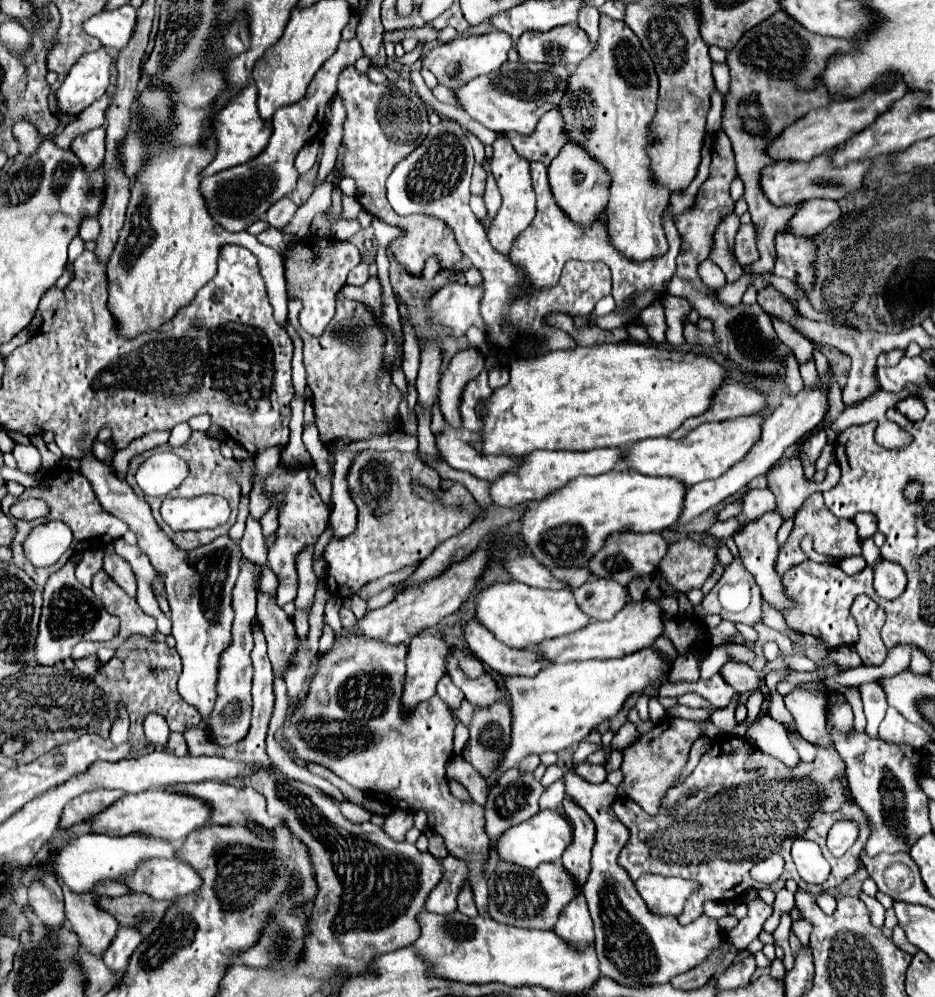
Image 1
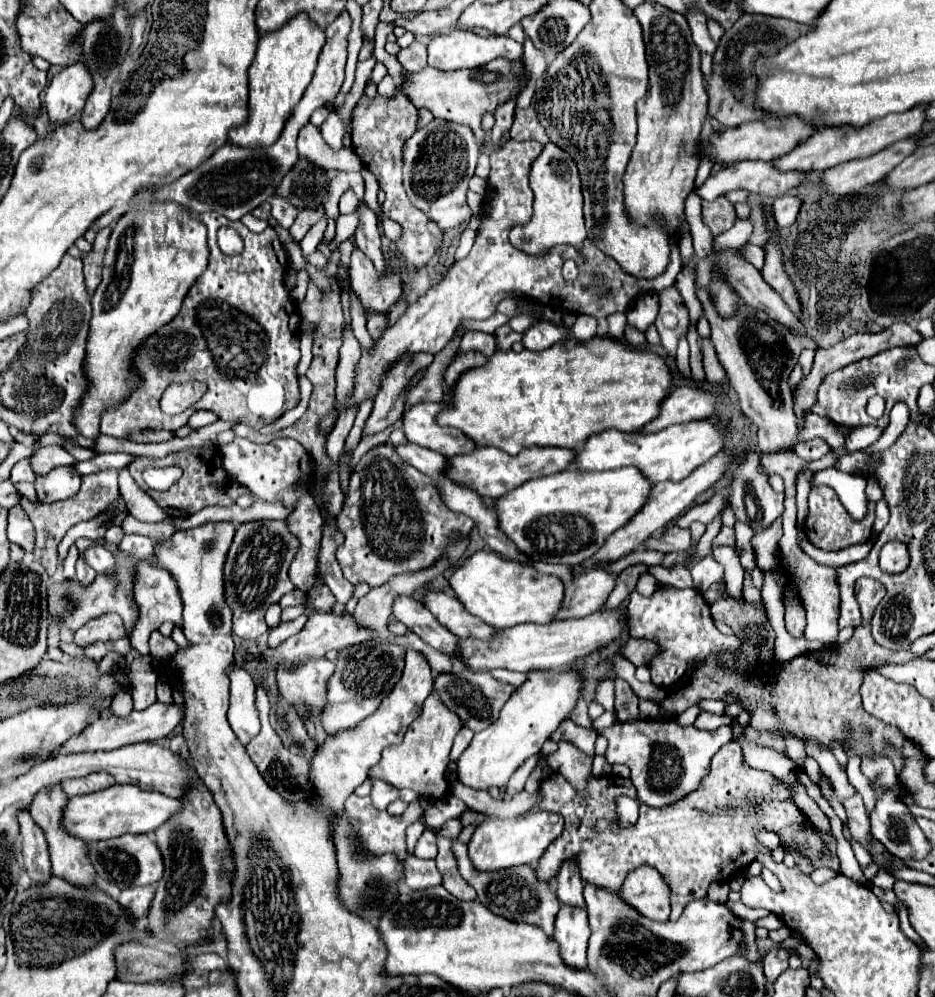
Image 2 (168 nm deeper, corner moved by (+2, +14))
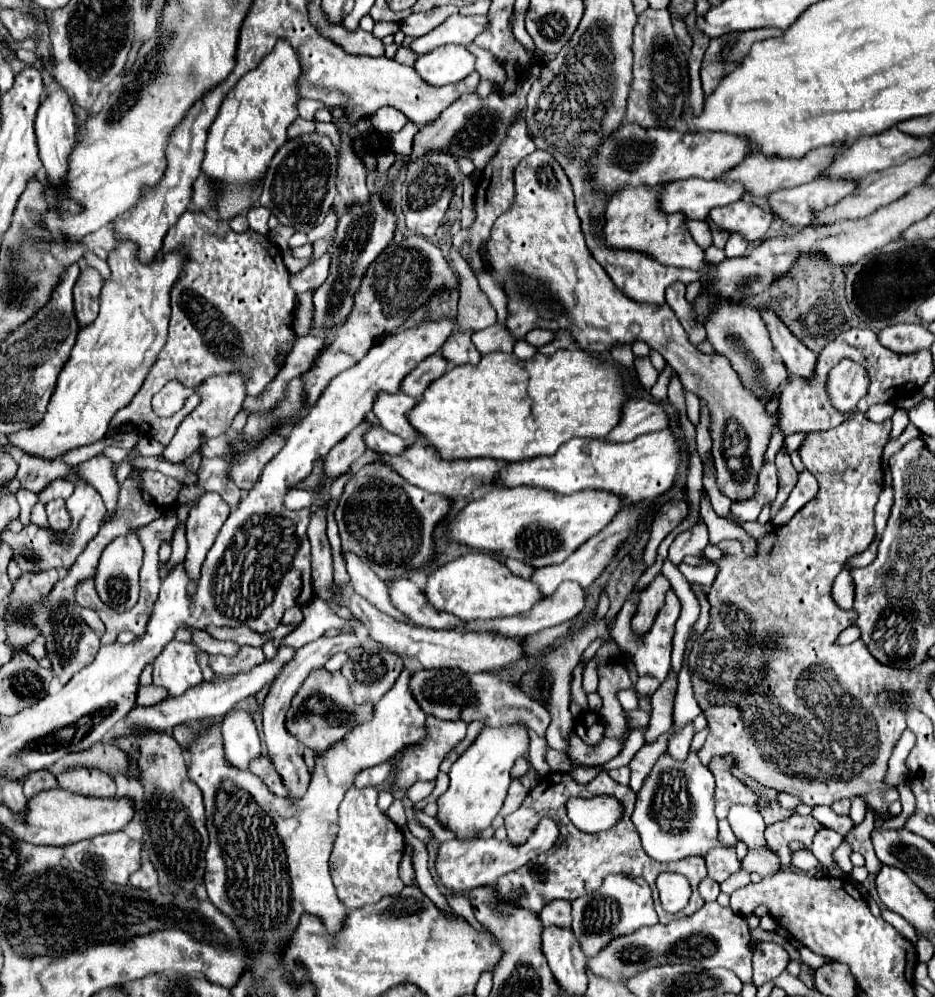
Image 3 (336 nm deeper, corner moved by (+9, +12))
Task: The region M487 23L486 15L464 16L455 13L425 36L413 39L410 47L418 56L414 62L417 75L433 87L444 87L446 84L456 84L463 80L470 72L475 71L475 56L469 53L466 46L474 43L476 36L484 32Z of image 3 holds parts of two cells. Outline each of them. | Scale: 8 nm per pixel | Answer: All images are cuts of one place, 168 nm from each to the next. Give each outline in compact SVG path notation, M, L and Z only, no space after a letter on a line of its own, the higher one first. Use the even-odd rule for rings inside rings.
M455 13L455 15L445 20L445 23L437 26L425 36L413 39L410 47L417 56L422 56L449 44L466 47L469 43L474 43L477 35L484 32L487 23L488 16L486 15L464 16Z
M456 44L436 48L414 62L417 75L433 87L456 84L475 71L475 56Z

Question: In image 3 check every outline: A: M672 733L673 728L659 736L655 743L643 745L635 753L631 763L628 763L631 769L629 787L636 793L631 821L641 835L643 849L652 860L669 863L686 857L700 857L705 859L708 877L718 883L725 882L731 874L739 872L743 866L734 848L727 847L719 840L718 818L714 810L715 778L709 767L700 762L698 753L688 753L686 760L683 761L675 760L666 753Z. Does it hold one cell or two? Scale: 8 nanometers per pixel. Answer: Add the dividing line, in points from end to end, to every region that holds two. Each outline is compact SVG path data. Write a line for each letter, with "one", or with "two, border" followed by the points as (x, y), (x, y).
A: two, border (665, 753), (656, 760), (637, 793)

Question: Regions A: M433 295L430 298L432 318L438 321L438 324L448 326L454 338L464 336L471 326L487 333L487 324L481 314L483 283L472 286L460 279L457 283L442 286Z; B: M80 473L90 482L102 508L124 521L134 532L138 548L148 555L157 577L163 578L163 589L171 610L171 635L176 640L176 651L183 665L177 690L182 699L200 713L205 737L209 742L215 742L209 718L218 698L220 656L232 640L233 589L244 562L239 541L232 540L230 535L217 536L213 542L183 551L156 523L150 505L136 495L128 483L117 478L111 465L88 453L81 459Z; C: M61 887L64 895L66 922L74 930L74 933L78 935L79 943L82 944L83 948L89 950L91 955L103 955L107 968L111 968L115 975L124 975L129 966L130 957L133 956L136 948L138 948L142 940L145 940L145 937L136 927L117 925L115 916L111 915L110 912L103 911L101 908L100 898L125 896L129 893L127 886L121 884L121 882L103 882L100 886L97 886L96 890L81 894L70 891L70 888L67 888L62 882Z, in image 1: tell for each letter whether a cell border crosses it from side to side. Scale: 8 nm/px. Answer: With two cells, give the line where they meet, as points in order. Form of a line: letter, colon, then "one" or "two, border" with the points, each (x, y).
A: one
B: one
C: two, border (117, 925), (116, 931), (109, 941), (109, 946), (103, 954)

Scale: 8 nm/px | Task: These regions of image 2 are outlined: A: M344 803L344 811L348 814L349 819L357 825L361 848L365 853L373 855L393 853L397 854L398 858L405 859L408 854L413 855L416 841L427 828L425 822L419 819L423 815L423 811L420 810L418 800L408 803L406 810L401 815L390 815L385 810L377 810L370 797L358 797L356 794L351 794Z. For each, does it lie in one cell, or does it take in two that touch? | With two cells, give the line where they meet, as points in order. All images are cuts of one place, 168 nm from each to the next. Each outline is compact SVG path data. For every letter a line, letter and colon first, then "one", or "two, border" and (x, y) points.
A: two, border (419, 819), (415, 819), (404, 831), (406, 851), (408, 853)

